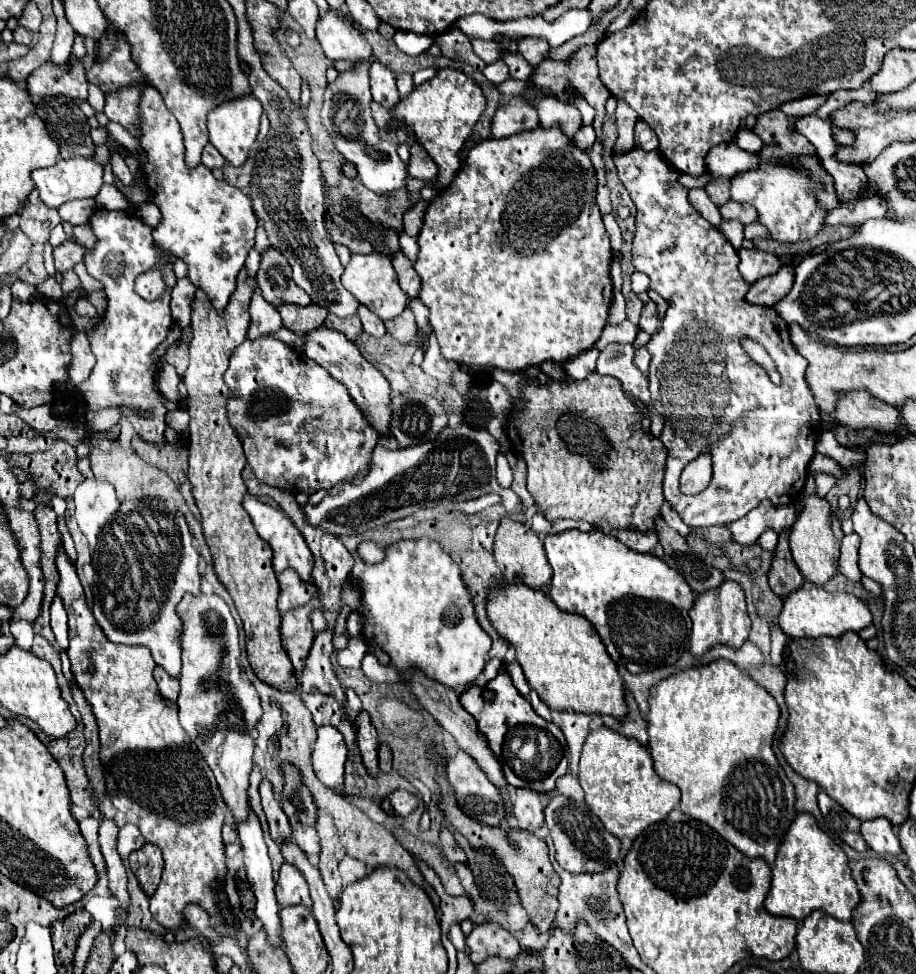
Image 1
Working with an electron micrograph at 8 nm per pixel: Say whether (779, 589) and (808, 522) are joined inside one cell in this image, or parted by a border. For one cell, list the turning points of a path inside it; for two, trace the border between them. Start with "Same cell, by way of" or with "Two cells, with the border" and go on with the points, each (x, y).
Two cells, with the border (789, 539), (789, 547), (792, 553), (793, 561), (798, 565), (801, 575), (804, 577), (805, 583)

